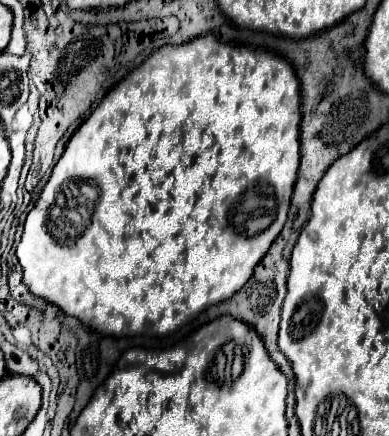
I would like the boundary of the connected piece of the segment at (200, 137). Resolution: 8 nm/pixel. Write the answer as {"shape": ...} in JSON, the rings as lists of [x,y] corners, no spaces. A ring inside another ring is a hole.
{"shape":[[[210,34],[180,46],[164,46],[111,88],[66,144],[66,150],[54,166],[40,198],[28,212],[24,234],[16,248],[16,258],[24,270],[22,282],[34,296],[56,304],[64,314],[78,318],[82,324],[100,334],[132,336],[146,326],[158,334],[172,332],[190,322],[206,306],[232,298],[250,280],[256,264],[268,252],[286,222],[298,162],[300,82],[286,58],[262,48],[224,44]],[[238,234],[246,234],[246,240],[238,240]]]}

